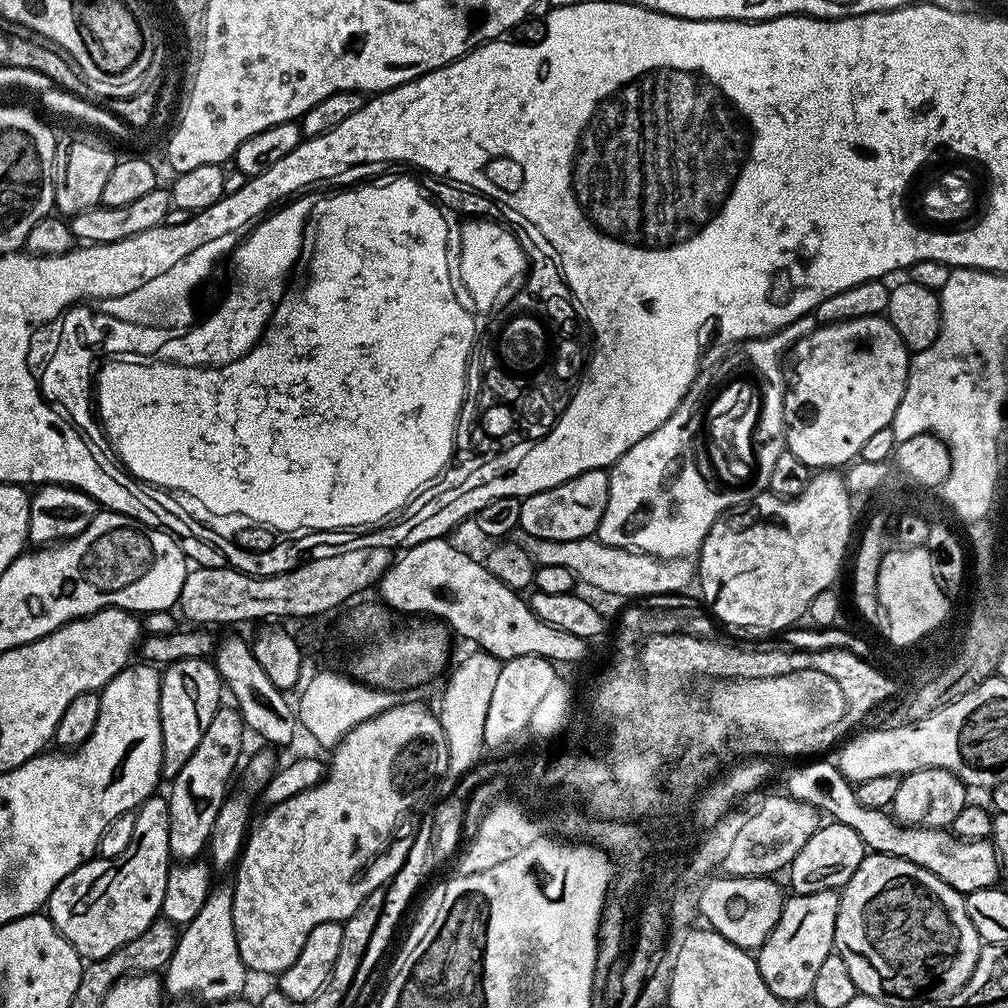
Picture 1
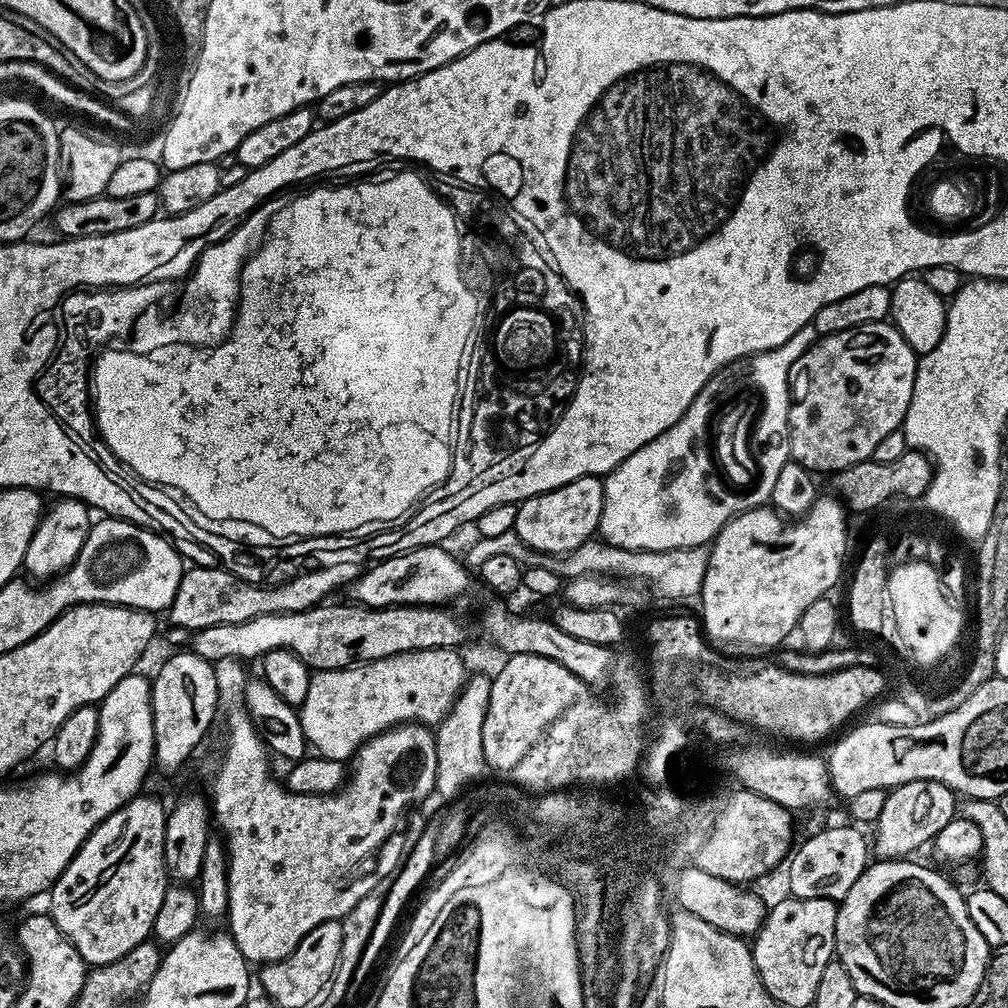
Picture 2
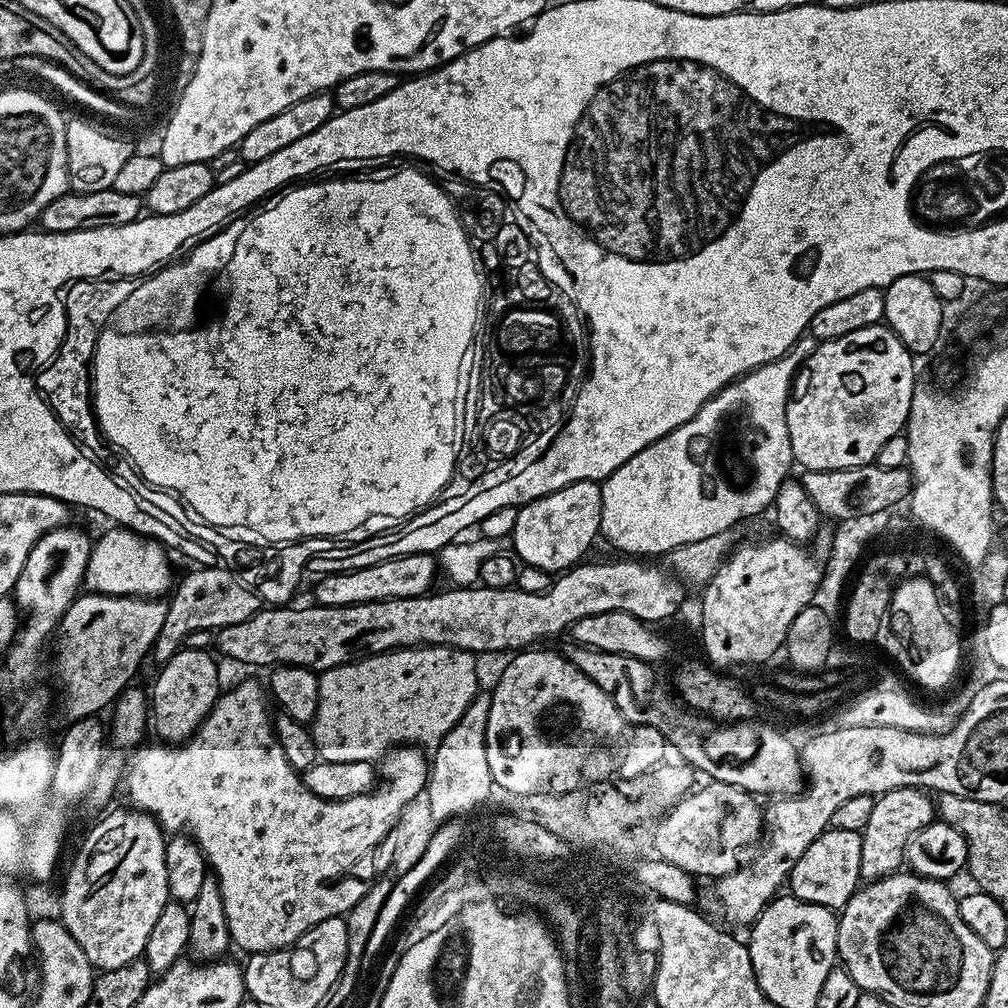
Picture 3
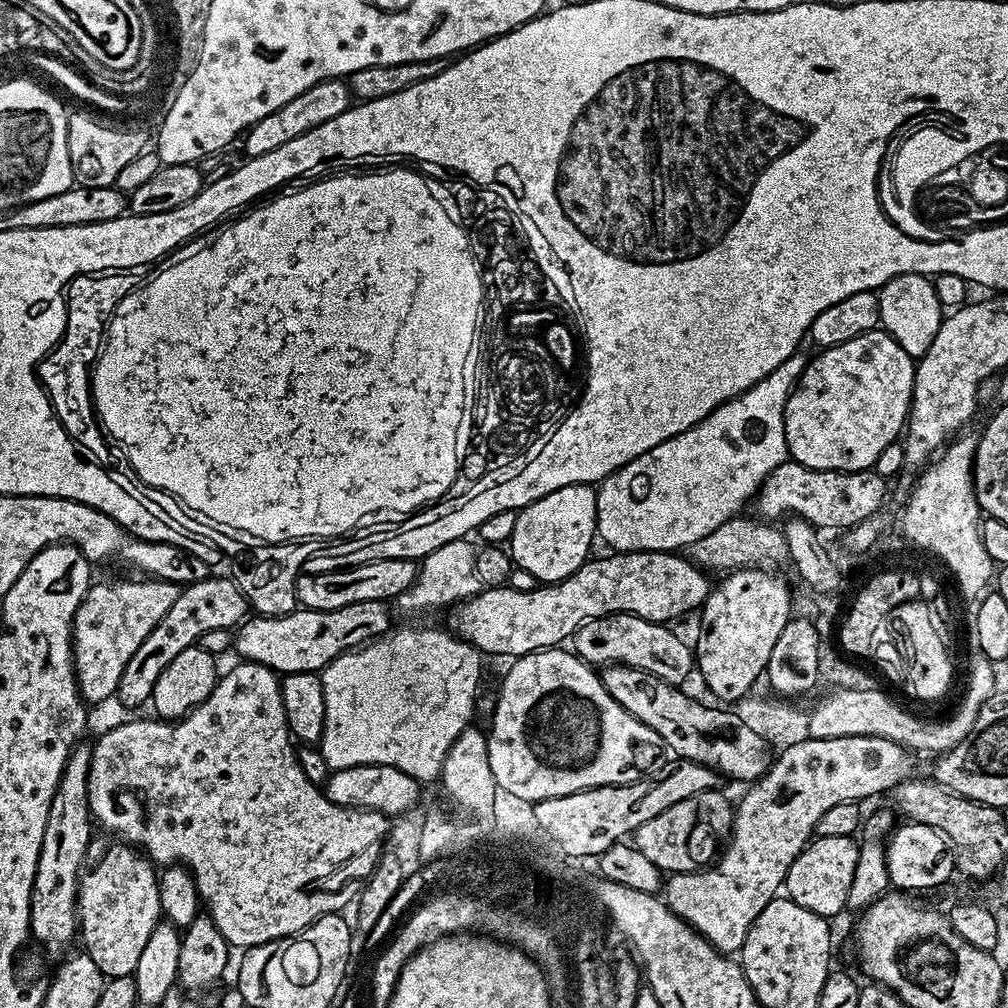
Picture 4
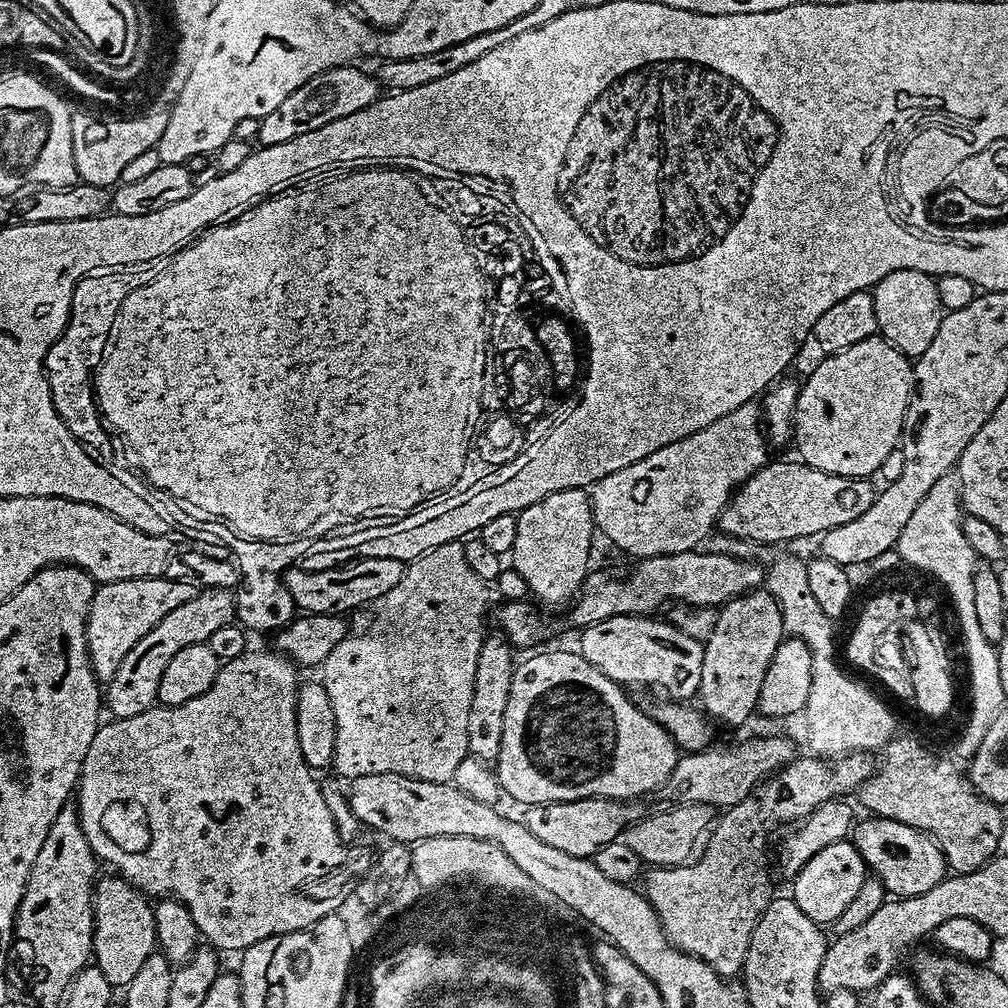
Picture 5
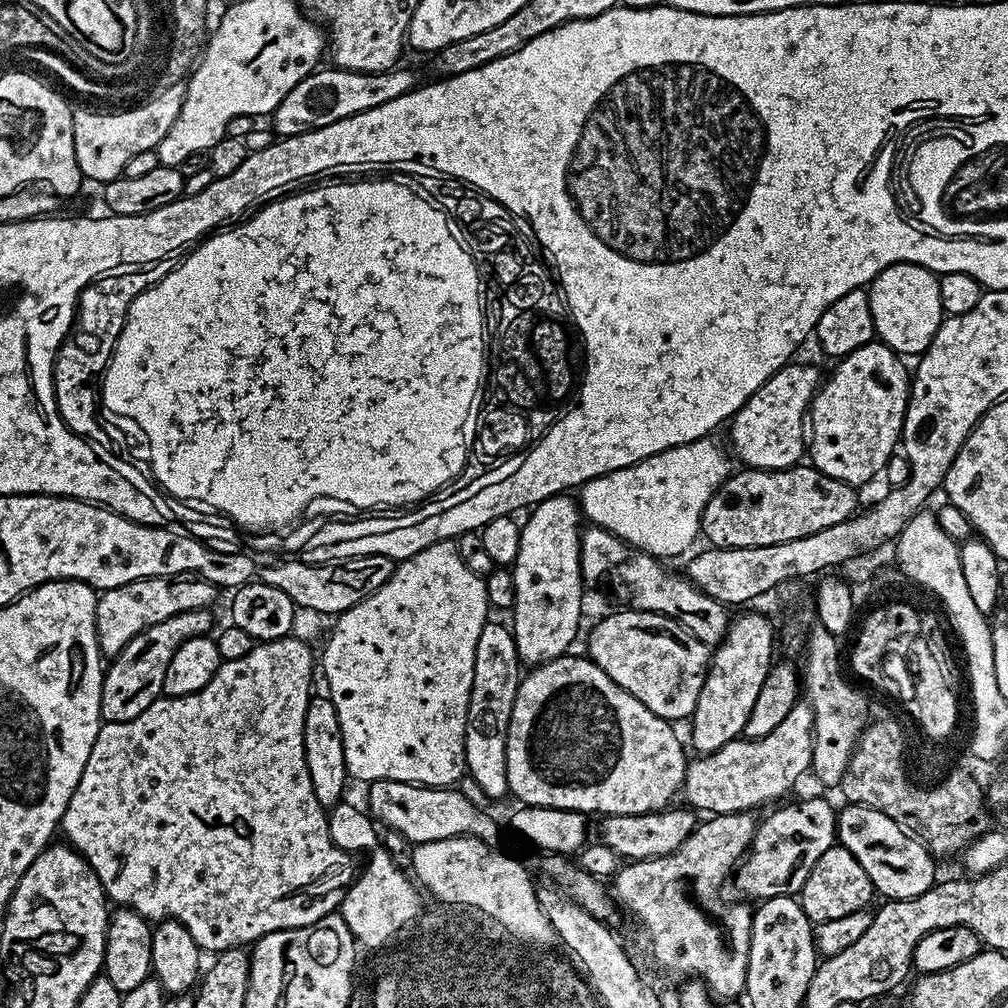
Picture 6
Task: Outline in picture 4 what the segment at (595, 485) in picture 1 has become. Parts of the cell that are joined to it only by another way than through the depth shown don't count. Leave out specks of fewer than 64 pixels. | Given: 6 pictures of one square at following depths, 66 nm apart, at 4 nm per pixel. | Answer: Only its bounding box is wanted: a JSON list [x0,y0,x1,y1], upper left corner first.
[510,484,597,585]

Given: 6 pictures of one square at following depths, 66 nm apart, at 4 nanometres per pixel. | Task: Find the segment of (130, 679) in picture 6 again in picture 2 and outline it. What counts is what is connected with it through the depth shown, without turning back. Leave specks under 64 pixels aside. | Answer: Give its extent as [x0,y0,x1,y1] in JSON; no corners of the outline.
[170,562,362,630]

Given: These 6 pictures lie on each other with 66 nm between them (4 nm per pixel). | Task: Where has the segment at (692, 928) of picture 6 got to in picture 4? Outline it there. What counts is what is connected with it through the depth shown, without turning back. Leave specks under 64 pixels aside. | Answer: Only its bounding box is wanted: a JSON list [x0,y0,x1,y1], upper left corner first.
[662,737,913,953]

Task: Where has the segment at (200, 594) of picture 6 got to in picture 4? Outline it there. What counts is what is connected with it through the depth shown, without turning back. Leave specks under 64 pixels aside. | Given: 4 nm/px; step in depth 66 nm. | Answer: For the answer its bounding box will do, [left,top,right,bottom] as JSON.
[72,578,181,705]

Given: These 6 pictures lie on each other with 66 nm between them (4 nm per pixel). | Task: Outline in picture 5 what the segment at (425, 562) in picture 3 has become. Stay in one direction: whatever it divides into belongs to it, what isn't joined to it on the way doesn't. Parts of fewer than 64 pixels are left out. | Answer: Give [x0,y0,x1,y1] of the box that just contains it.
[283,558,406,614]

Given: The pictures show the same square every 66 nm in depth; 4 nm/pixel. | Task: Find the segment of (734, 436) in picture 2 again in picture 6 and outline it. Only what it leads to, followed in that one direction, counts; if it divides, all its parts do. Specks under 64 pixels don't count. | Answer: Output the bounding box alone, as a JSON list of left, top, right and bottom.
[578,438,730,558]

